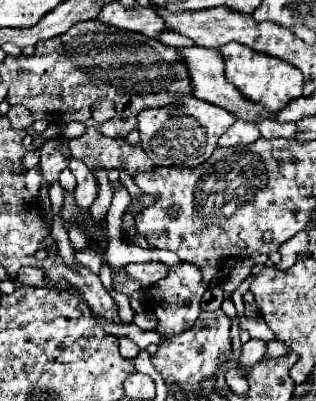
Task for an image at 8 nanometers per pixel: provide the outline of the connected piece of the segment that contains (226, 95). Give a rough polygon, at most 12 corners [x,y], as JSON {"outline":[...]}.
{"outline":[[185,47],[197,99],[243,121],[275,119],[225,79],[219,49]]}

